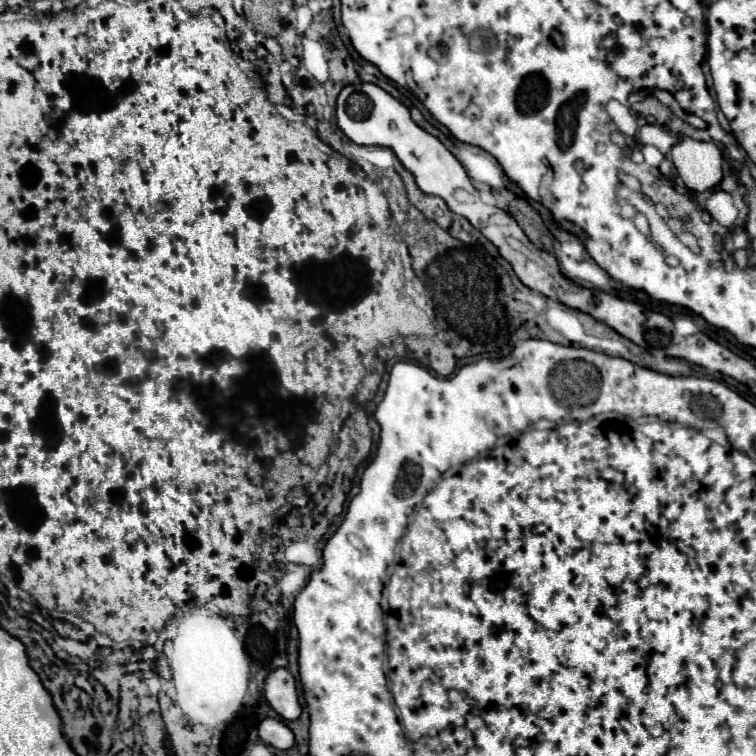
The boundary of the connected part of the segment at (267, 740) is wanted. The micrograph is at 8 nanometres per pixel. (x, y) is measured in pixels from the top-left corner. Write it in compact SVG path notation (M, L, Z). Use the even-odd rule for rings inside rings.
M265 718L259 722L257 726L257 734L259 734L259 740L267 746L273 746L277 750L287 750L293 746L295 738L293 738L293 732L279 720L275 718Z

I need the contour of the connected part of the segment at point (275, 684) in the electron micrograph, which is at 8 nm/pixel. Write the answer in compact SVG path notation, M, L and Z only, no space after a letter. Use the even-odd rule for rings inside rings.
M275 668L265 678L263 696L267 698L269 706L285 720L297 720L301 714L295 678L287 668Z

